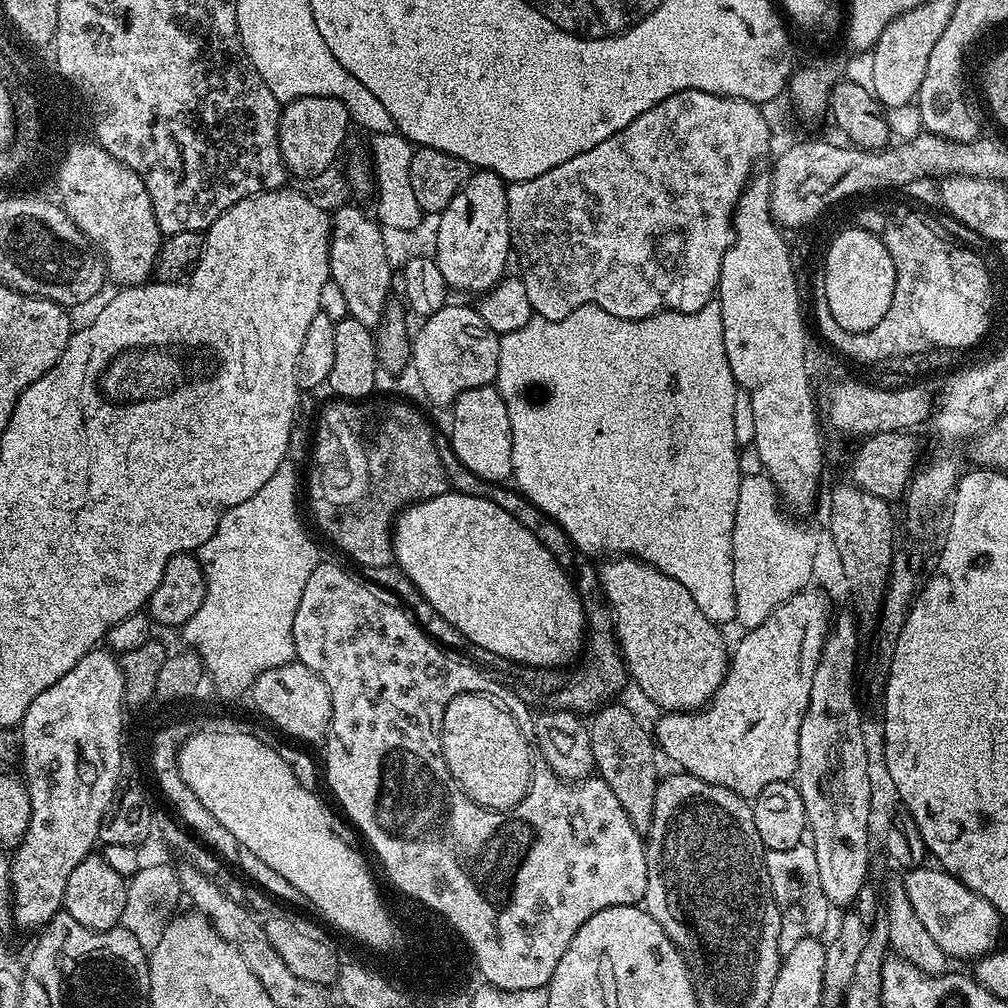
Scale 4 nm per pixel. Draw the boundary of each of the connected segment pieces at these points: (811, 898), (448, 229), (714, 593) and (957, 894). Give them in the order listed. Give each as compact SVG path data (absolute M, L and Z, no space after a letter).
M801 842L790 850L765 851L764 865L768 871L776 905L780 911L780 947L787 953L793 950L796 942L800 942L807 936L819 937L826 926L830 905L826 894L822 890L822 878L818 878L818 858L816 857L816 851L812 849L811 843Z
M473 171L462 190L454 194L450 206L439 213L438 220L434 259L449 289L487 294L505 279L508 252L510 256L513 251L508 229L508 189L495 172Z
M713 302L713 303L711 303L711 304L707 304L707 305L706 305L706 306L702 306L702 310L698 310L698 311L697 311L697 312L658 312L658 313L656 313L656 315L654 315L654 316L651 316L651 317L650 317L650 318L642 318L642 319L641 319L641 320L631 320L631 319L630 319L630 318L618 318L618 317L617 317L617 316L615 316L615 315L614 315L614 314L610 314L610 313L609 313L609 312L607 312L607 311L606 311L606 310L602 310L602 309L601 309L601 308L600 308L600 307L598 307L598 306L597 306L597 304L584 304L584 305L583 305L583 306L581 306L581 307L580 307L580 308L579 308L579 309L578 309L578 310L574 310L574 311L573 311L573 312L572 312L572 313L571 313L571 314L570 314L570 315L569 315L569 316L567 316L567 317L566 317L566 318L562 318L562 319L561 319L561 320L541 320L541 319L539 319L539 318L533 318L533 319L530 319L530 320L528 320L528 321L527 321L527 322L526 322L526 326L522 326L522 327L521 327L521 328L519 328L519 329L518 329L518 330L514 330L514 331L513 331L513 332L505 332L505 333L503 333L503 335L501 335L501 336L500 336L500 349L499 349L499 350L498 350L498 374L497 374L497 375L496 375L496 378L495 378L495 381L494 381L494 387L496 387L496 389L498 389L498 390L499 390L499 392L500 392L500 397L501 397L501 398L502 398L502 402L506 402L506 410L507 410L507 411L508 411L508 413L509 413L509 414L510 414L510 430L511 430L511 431L512 431L512 475L511 475L511 479L512 479L512 480L513 480L513 481L514 481L514 484L515 484L515 487L516 487L516 488L517 488L517 489L519 489L519 491L520 491L520 492L521 492L521 493L522 493L522 496L523 496L523 499L524 499L524 500L525 500L525 501L527 501L527 503L528 503L528 500L529 500L529 502L530 502L530 503L532 503L532 504L533 504L533 506L534 506L534 507L536 507L536 508L541 508L541 510L542 510L542 511L544 511L544 512L545 512L545 514L546 514L546 515L548 515L548 516L549 516L549 518L550 518L550 519L552 519L552 520L553 520L553 522L554 522L554 523L556 523L556 524L557 524L557 526L558 526L558 527L560 527L560 528L561 528L561 530L562 530L562 531L564 531L564 532L565 532L565 534L566 534L566 535L568 535L568 536L569 536L569 538L570 538L570 539L572 539L572 540L573 540L573 542L574 542L574 543L576 543L576 544L577 544L577 546L578 546L578 547L580 547L580 548L581 548L581 550L582 550L582 551L584 551L584 552L581 552L581 553L584 553L584 554L592 554L592 553L588 553L588 552L608 552L608 553L604 553L604 554L619 554L619 555L621 555L621 556L634 556L634 557L636 557L636 559L637 559L637 560L643 560L643 561L644 561L644 563L646 563L646 564L649 564L649 565L650 565L650 566L654 566L654 567L655 567L655 568L657 568L657 569L658 569L658 570L660 570L660 571L661 571L661 572L662 572L662 574L670 574L670 578L674 578L674 582L682 582L682 586L686 586L686 590L690 590L690 595L691 595L691 596L693 596L693 597L694 597L694 602L698 602L698 610L702 610L702 614L706 614L706 618L710 618L710 619L711 619L711 620L712 620L712 621L714 621L714 623L715 623L715 624L717 624L717 625L718 625L718 626L725 626L725 625L724 625L724 624L728 624L728 623L729 623L729 624L730 624L730 625L731 625L731 624L732 624L732 623L733 623L733 621L735 621L735 619L736 619L736 603L735 603L735 602L734 602L734 558L733 558L733 557L732 557L732 539L733 539L733 538L734 538L734 510L738 510L738 486L739 486L739 485L740 485L740 477L741 477L741 475L742 475L742 469L740 469L740 456L739 456L739 454L738 454L738 453L736 453L736 392L737 392L737 393L738 393L738 385L737 385L737 383L736 383L736 379L735 379L735 378L734 378L734 374L733 374L733 373L732 373L732 371L731 371L731 370L730 370L730 362L729 362L729 361L728 361L728 359L727 359L727 358L726 358L726 342L725 342L725 341L724 341L724 339L723 339L723 338L722 338L722 310L721 310L721 309L720 309L720 306L719 306L719 303L716 303L716 302Z
M939 866L928 867L909 868L902 876L906 898L910 898L910 906L914 906L914 914L918 914L922 926L926 926L934 942L942 946L949 958L989 955L1001 939L1000 911L986 898L967 888L957 876L951 876Z

